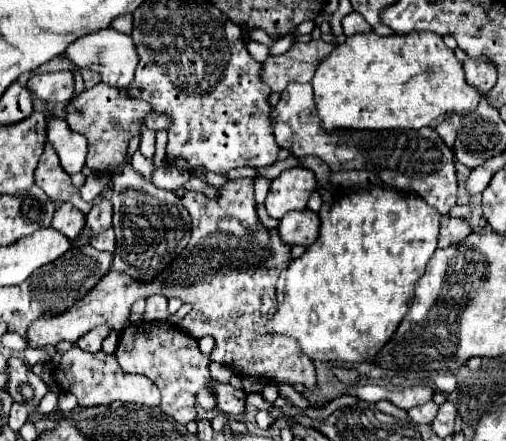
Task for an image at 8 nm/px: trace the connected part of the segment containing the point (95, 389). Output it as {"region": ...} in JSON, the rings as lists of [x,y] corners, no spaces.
{"region":[[[72,345],[60,359],[60,367],[54,371],[56,383],[76,395],[80,405],[106,405],[112,401],[124,401],[124,403],[140,403],[140,405],[158,405],[160,403],[160,391],[152,381],[138,373],[126,373],[118,365],[114,355],[100,353],[88,353],[76,345]]]}

